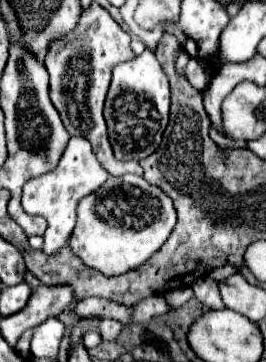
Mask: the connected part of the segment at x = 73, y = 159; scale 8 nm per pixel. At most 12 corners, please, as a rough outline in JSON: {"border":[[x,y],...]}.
{"border":[[84,137],[24,185],[26,213],[48,221],[44,253],[68,243],[78,201],[108,179]]}

